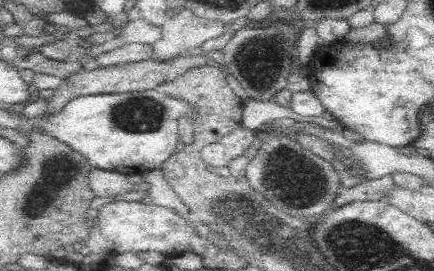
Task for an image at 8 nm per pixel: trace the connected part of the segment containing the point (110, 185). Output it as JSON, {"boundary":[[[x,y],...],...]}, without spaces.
{"boundary":[[[92,168],[88,172],[87,187],[91,189],[91,193],[93,193],[95,197],[114,197],[116,194],[123,195],[126,192],[131,193],[132,191],[140,193],[145,198],[148,195],[147,183],[144,182],[140,184],[140,186],[135,187],[127,183],[124,174],[99,168]]]}

